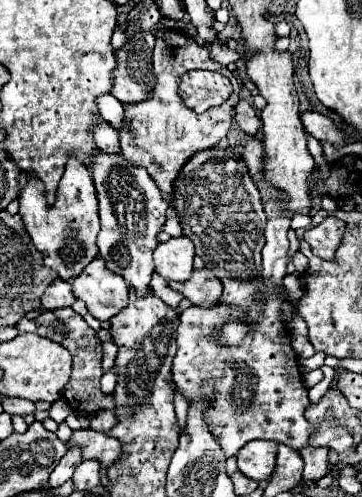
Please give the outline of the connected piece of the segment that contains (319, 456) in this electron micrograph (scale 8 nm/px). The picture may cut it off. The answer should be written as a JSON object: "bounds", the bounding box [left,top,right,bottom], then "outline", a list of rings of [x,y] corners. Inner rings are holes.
{"bounds":[299,447,329,481],"outline":[[[305,447],[299,451],[301,457],[305,459],[305,469],[303,469],[303,479],[307,481],[319,481],[325,477],[329,469],[329,459],[327,459],[327,449],[325,447]]]}

